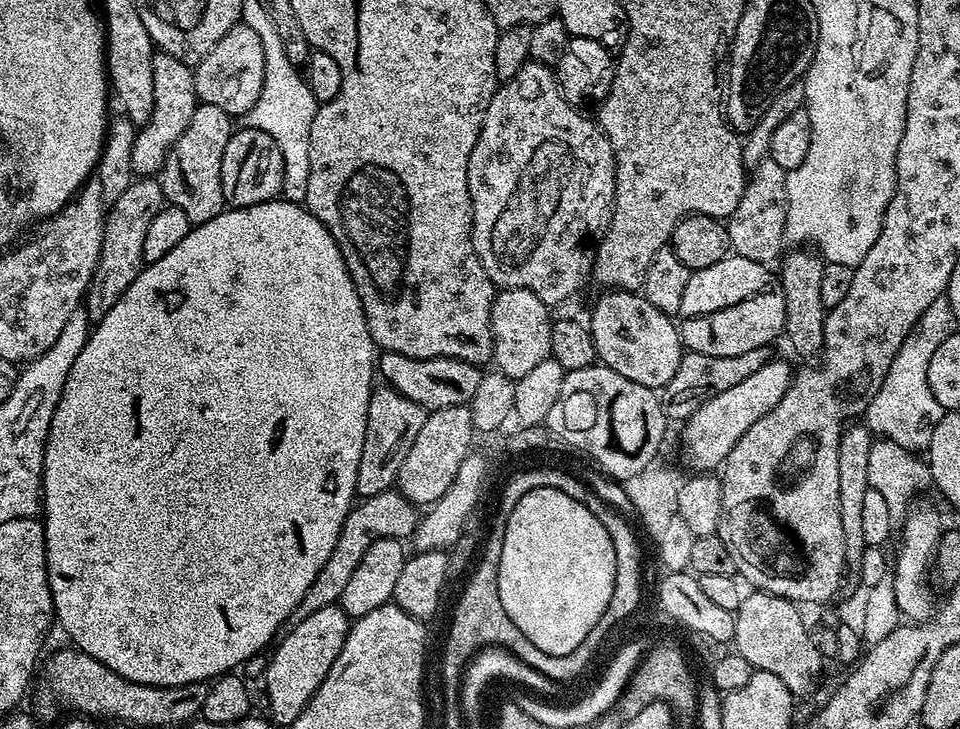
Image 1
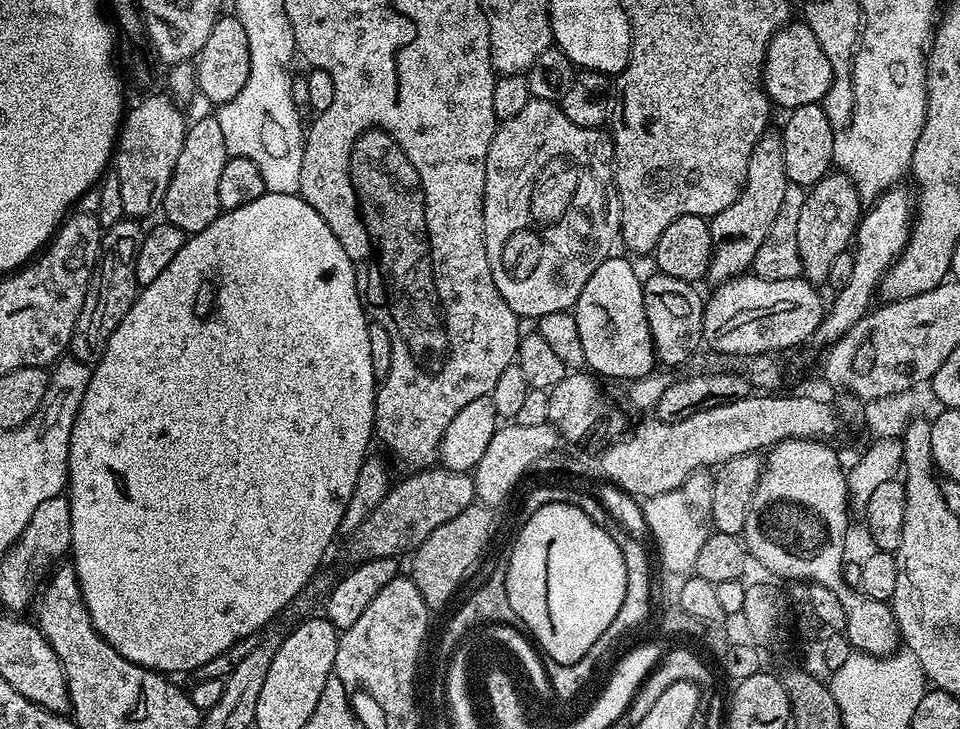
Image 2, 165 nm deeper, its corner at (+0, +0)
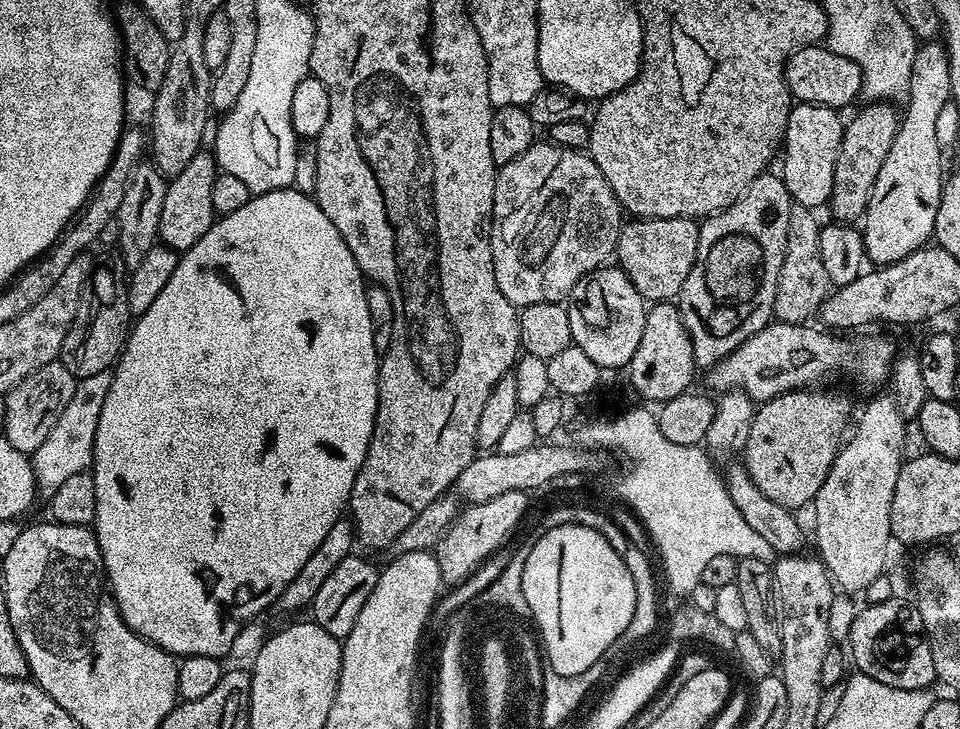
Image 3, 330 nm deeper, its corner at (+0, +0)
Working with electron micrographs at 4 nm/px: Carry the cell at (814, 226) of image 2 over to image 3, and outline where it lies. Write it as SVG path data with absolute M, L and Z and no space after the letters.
M873 101L863 106L864 108L852 120L849 119L845 123L842 145L839 147L838 159L835 162L835 184L832 187L828 208L832 210L831 217L839 223L853 223L863 217L873 184L882 170L899 128L899 115L891 103Z

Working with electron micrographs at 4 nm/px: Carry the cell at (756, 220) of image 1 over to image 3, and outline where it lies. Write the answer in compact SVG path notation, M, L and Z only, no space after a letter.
M794 206L790 210L790 226L786 238L786 254L782 258L782 270L778 274L778 290L776 301L772 307L775 319L782 324L808 324L811 316L819 313L820 307L830 295L830 285L826 278L826 269L822 267L822 254L818 250L818 238L820 237L821 221L816 221L817 213L811 208Z

